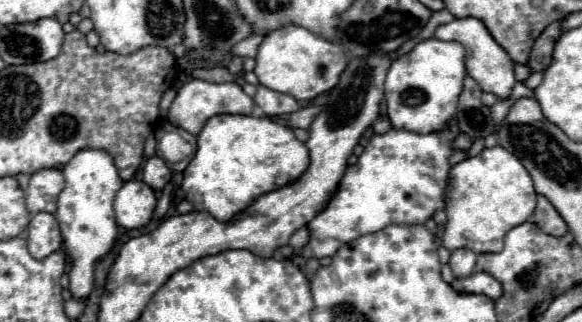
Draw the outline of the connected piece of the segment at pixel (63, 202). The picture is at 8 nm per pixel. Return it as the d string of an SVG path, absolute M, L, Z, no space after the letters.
M81 149L65 167L65 189L57 197L57 221L65 239L73 267L69 271L69 291L75 299L85 301L93 289L93 269L99 257L103 257L115 243L117 223L113 215L113 199L123 181L115 169L113 157L101 149Z

